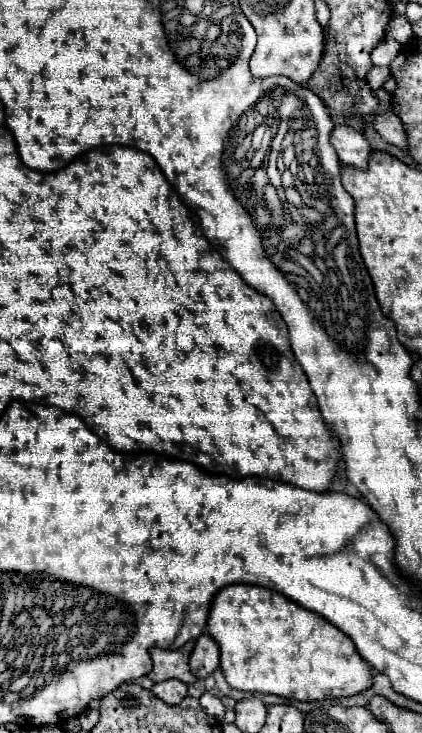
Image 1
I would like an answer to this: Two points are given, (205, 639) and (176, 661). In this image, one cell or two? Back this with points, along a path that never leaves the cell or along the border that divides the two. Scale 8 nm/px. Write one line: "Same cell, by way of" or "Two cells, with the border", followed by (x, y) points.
Two cells, with the border (195, 641), (195, 646), (189, 659), (189, 667), (190, 670), (198, 677), (198, 681)

